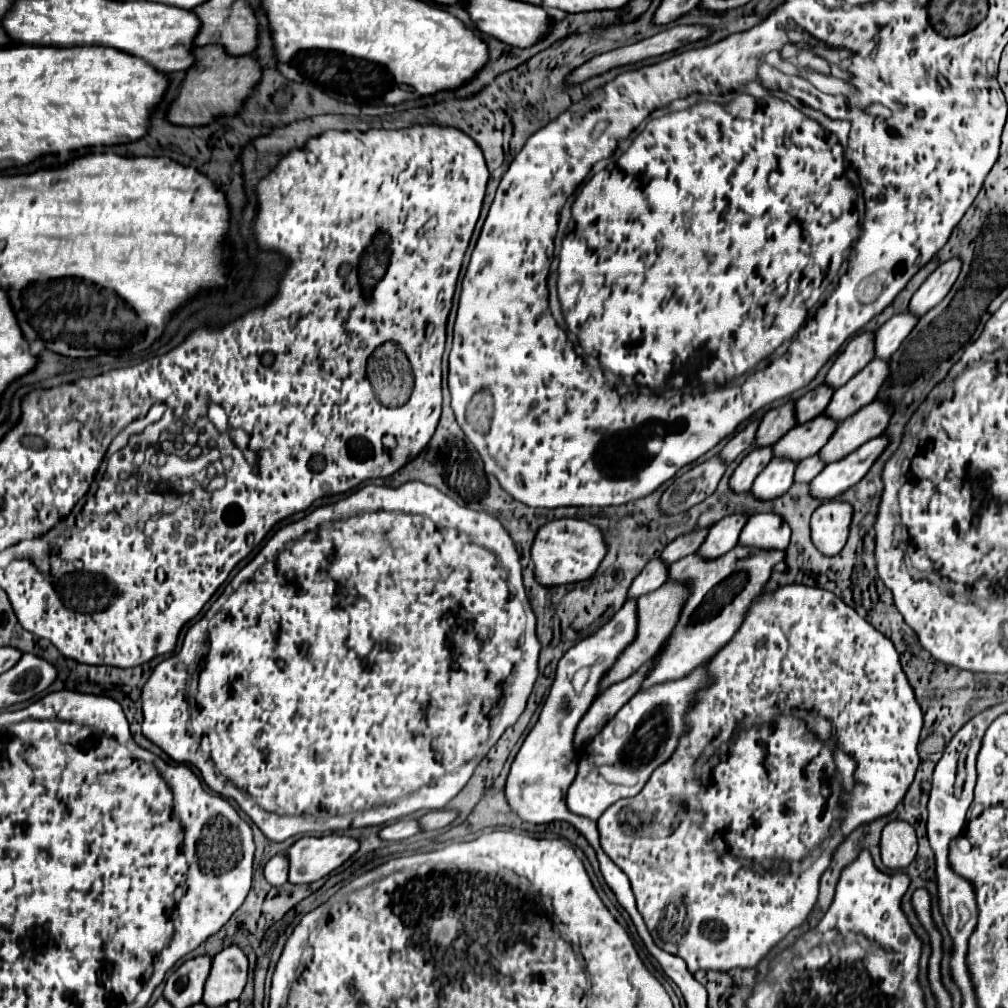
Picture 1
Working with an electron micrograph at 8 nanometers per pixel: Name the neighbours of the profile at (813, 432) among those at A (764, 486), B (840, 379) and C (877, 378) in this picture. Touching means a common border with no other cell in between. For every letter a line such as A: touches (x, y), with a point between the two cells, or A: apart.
A: touches (784, 460)
B: apart
C: touches (829, 418)

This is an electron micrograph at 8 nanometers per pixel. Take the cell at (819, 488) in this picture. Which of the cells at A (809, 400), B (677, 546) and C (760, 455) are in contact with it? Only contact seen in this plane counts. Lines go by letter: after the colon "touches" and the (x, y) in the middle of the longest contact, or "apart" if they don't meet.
A: apart
B: apart
C: apart

